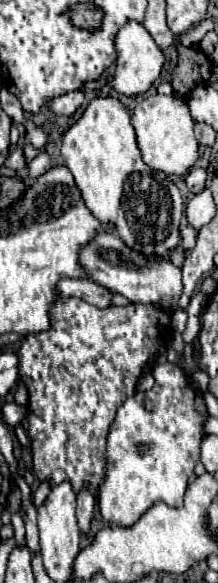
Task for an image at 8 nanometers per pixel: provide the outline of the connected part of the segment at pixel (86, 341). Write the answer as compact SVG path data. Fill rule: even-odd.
M56 298L50 306L50 330L46 332L38 332L38 334L30 334L22 340L22 346L18 350L18 360L20 360L20 378L28 388L30 394L30 402L28 402L28 434L32 438L32 462L34 462L34 474L40 482L50 482L52 486L68 480L72 484L72 490L76 494L80 494L80 490L84 490L84 486L88 486L88 490L92 490L92 496L98 498L100 494L100 482L104 482L104 474L108 472L108 458L104 458L104 450L106 450L106 438L108 438L108 430L116 418L116 410L122 406L122 402L126 398L130 398L132 394L136 394L136 386L140 382L140 378L154 368L156 358L162 354L162 350L166 350L168 338L172 334L172 312L166 308L160 308L156 304L128 304L128 306L108 306L108 308L96 308L80 298Z

